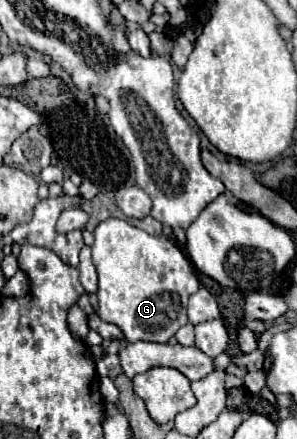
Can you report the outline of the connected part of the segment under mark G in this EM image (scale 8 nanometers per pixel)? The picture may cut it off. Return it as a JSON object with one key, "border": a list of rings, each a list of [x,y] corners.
{"border":[[[107,219],[93,231],[93,263],[99,275],[99,317],[117,325],[127,343],[167,343],[179,327],[187,325],[185,305],[199,289],[187,256],[167,237],[149,235],[121,219]]]}

